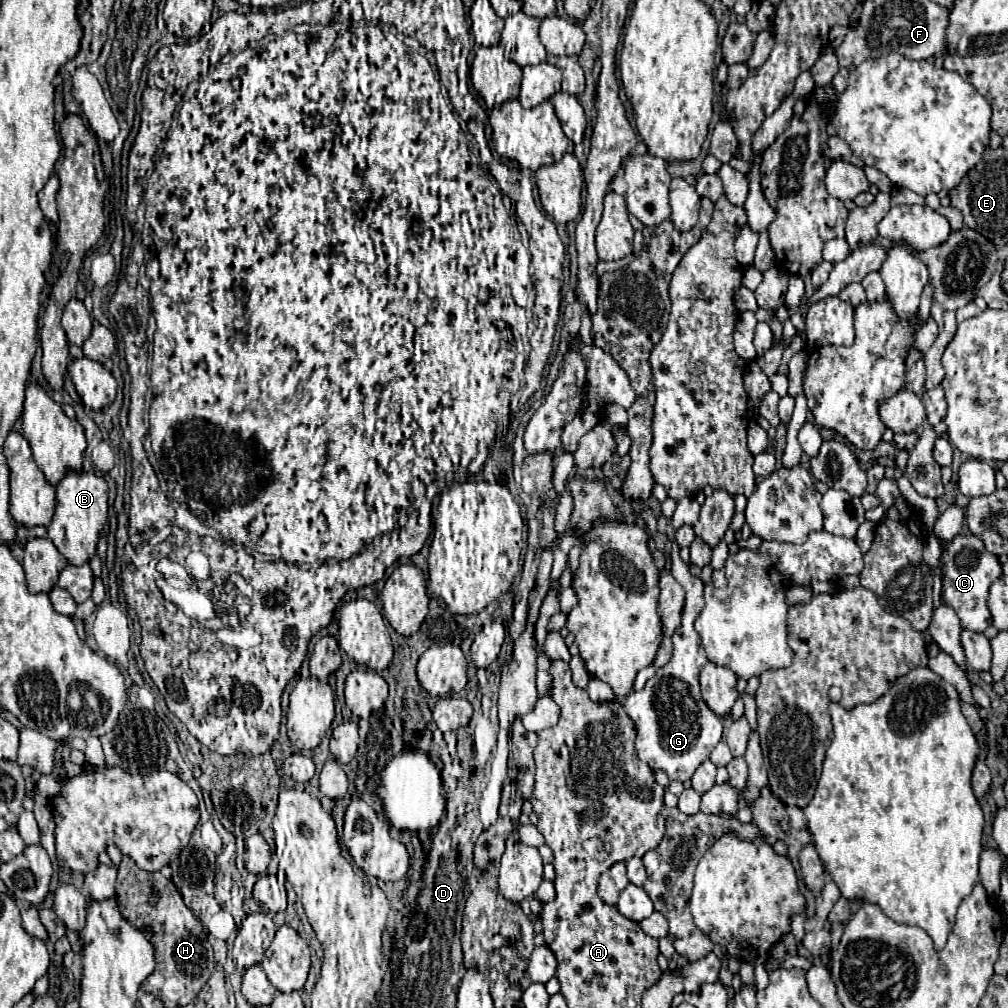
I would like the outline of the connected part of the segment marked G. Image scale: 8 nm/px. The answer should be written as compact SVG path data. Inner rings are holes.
M672 545L671 572L677 582L685 588L685 608L681 616L681 626L673 634L673 658L669 664L659 668L651 680L647 680L641 692L631 692L623 698L623 708L627 716L635 722L637 740L635 748L643 762L651 766L651 770L663 770L669 780L689 782L693 772L705 762L711 750L717 746L723 734L721 718L705 704L699 690L699 672L707 662L705 650L701 646L701 638L693 628L695 618L703 610L704 583L695 577L688 564L681 560L679 546Z

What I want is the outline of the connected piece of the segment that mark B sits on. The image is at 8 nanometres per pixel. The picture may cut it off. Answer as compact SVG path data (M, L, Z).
M69 468L67 474L57 484L55 516L47 530L51 542L55 542L57 550L69 560L69 564L81 566L89 562L89 558L95 554L99 532L107 522L107 500L109 500L109 486L95 472L77 472Z

